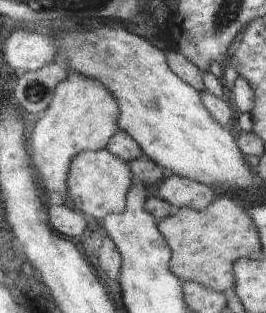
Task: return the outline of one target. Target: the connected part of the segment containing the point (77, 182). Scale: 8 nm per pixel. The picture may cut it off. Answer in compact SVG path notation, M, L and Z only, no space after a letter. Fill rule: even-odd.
M109 148L100 151L82 151L70 167L68 179L68 202L80 212L98 219L106 219L114 213L124 213L134 187L134 171L126 160L118 157Z

